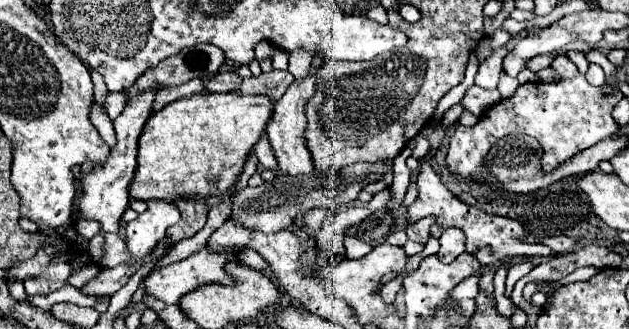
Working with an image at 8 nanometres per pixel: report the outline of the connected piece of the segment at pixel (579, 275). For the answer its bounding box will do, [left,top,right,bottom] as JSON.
[550,266,599,287]

